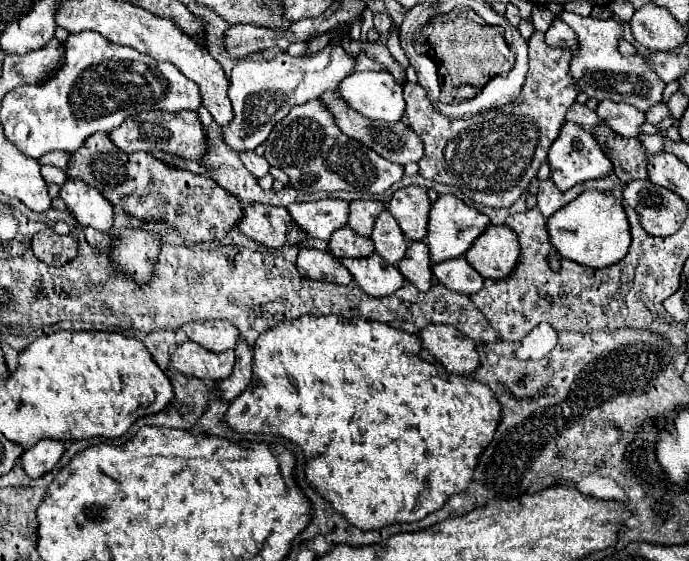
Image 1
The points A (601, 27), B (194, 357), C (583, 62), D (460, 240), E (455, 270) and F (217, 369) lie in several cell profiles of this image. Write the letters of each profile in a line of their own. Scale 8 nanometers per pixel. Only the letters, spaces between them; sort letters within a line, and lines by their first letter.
A C
B F
D
E

